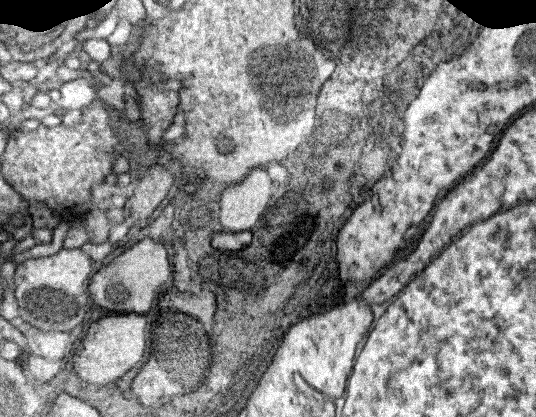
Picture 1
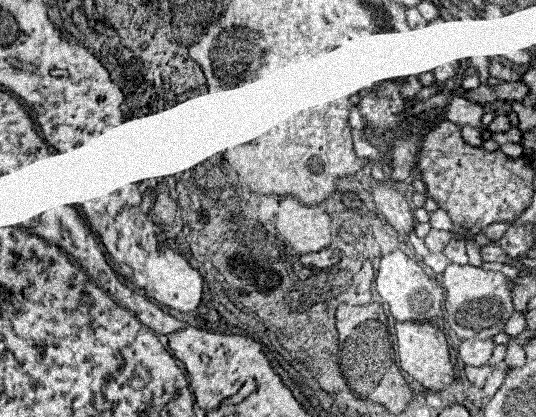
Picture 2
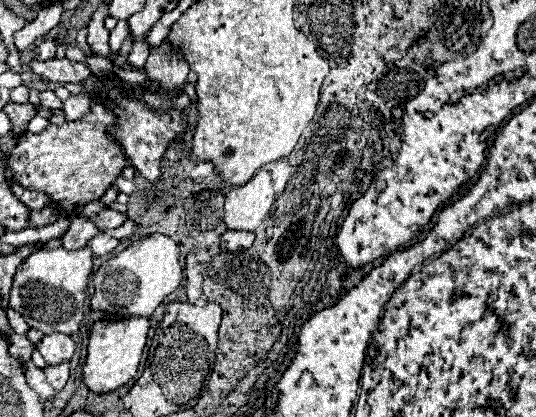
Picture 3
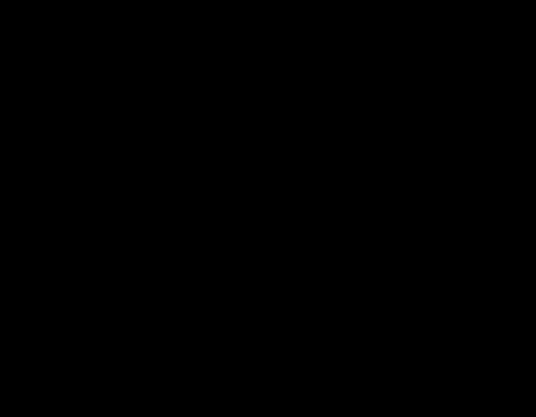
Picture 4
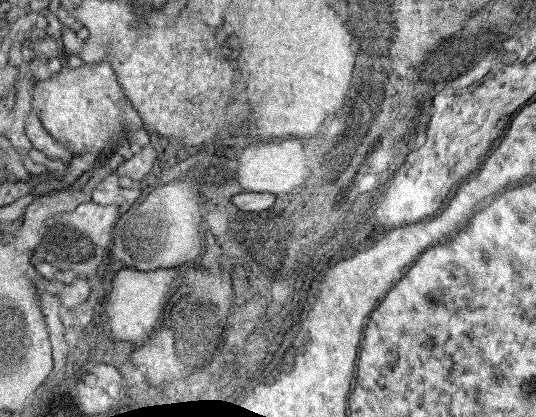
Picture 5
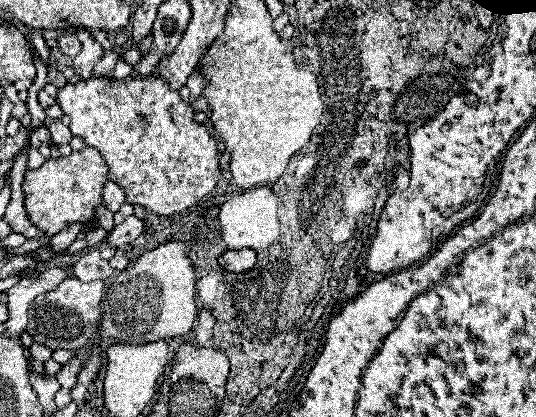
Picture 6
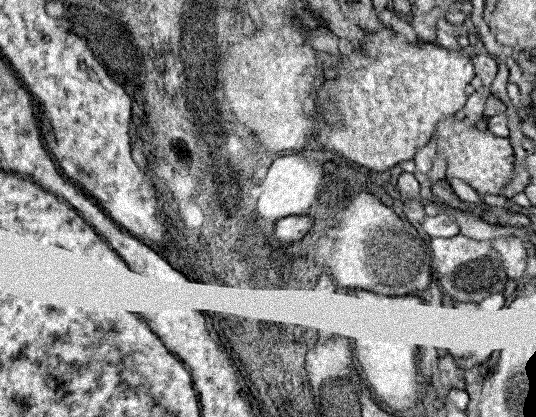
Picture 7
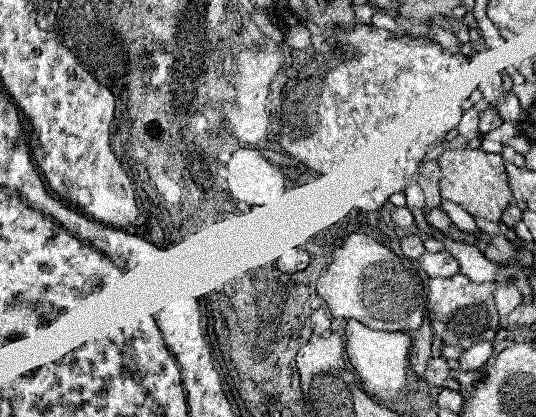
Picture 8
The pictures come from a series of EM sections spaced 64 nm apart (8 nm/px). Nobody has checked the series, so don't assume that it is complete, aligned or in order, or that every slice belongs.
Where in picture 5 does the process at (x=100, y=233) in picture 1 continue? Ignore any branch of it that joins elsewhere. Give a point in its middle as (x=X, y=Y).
(x=140, y=164)

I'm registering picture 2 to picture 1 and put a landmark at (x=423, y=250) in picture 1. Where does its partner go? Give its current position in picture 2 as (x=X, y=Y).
(x=113, y=283)

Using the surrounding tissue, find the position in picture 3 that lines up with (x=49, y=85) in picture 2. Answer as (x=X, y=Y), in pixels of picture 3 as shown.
(x=478, y=103)

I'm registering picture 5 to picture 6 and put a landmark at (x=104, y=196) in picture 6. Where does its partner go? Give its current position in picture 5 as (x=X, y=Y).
(x=120, y=120)

